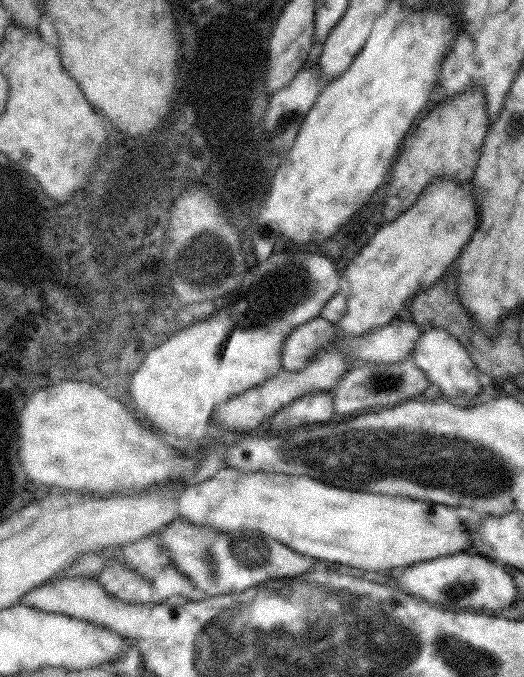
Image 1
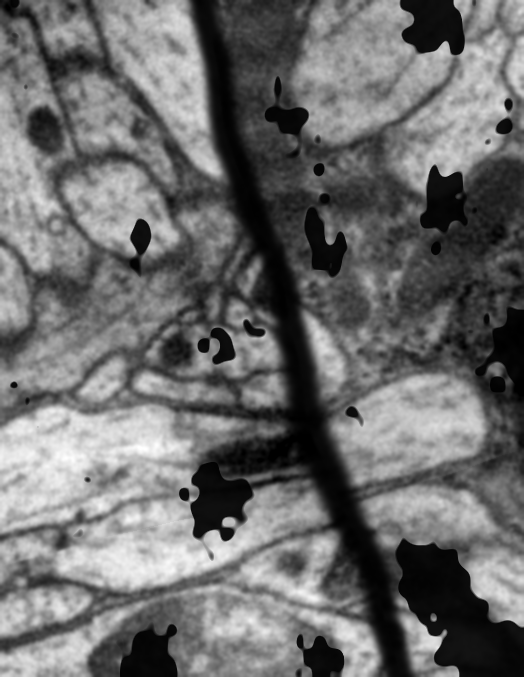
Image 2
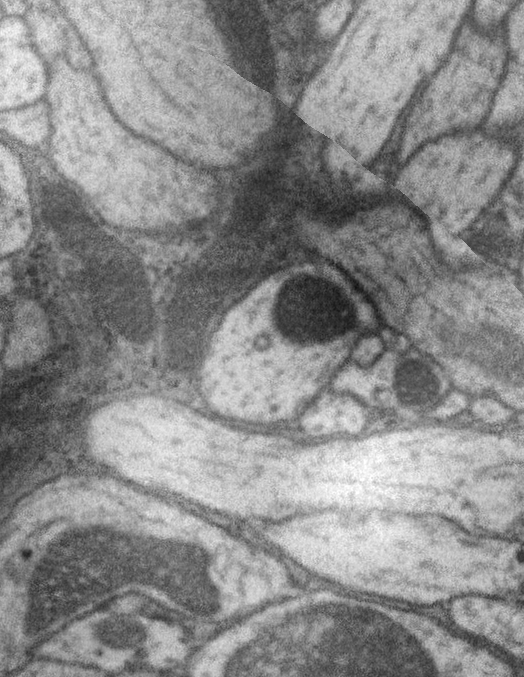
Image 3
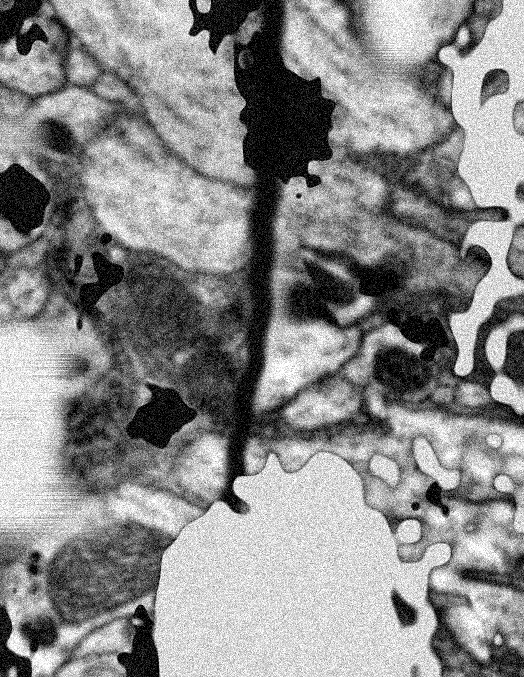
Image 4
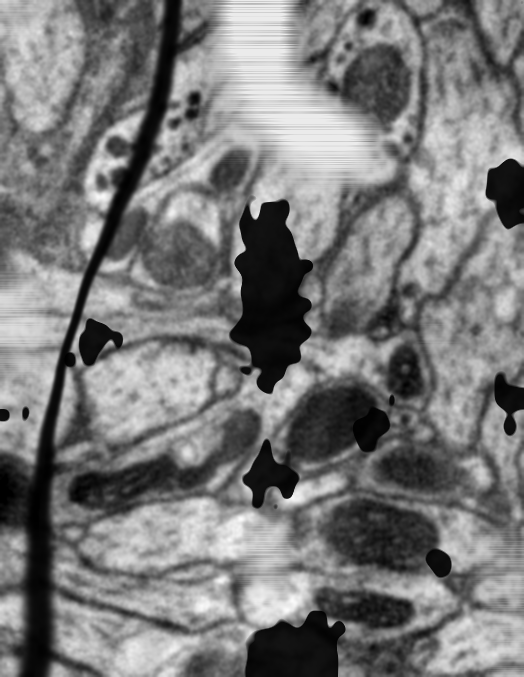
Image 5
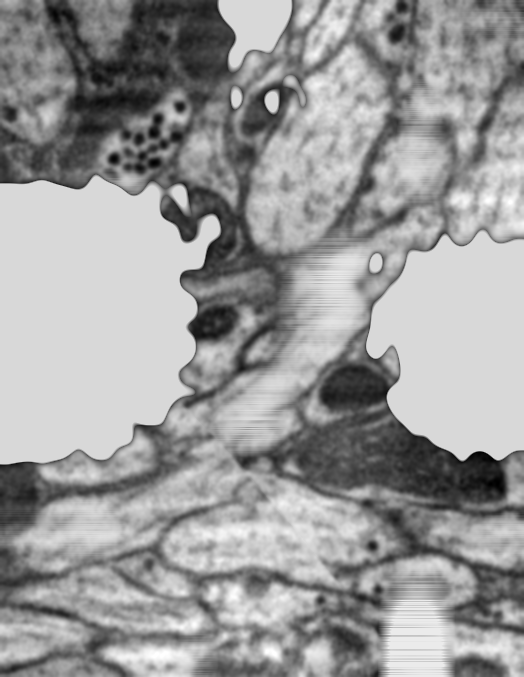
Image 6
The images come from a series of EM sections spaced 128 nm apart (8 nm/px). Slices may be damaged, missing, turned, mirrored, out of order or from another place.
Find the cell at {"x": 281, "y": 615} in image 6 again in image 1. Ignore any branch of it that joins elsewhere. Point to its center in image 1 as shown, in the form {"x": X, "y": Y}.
{"x": 219, "y": 562}

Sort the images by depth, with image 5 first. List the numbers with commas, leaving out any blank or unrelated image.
5, 6, 1, 2, 3, 4

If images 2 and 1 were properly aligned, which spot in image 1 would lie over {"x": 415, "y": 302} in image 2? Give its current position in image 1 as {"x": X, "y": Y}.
{"x": 101, "y": 318}

